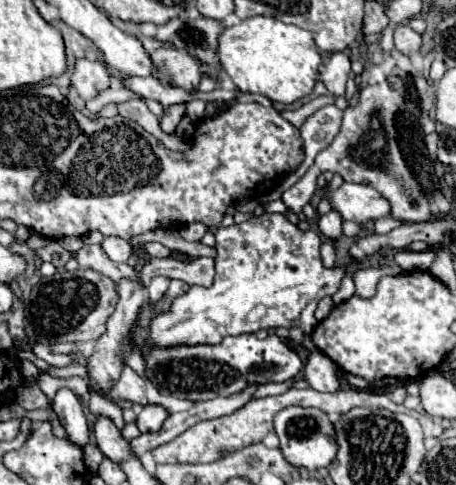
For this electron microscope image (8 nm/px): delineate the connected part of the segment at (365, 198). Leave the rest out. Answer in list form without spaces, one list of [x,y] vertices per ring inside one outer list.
[[[342,183],[338,189],[324,187],[324,197],[330,201],[332,209],[346,221],[356,221],[364,225],[368,219],[380,219],[390,215],[388,201],[370,185]]]

